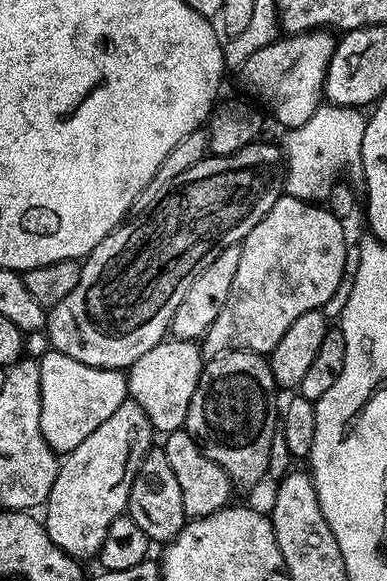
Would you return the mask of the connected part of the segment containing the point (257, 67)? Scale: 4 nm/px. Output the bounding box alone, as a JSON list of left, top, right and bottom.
[240,29,335,128]

